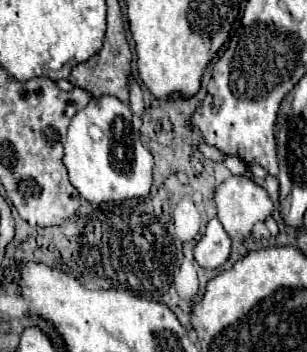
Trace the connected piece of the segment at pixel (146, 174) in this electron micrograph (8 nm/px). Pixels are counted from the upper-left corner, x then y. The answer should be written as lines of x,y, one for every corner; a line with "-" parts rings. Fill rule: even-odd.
104,95
104,99
90,99
90,103
72,117
68,141
64,145
64,163
70,183
80,191
82,199
90,203
146,197
152,187
152,155
144,149
140,131
132,129
130,107
112,95
-
118,121
122,121
124,131
120,131
120,145
114,145
118,135
114,127

